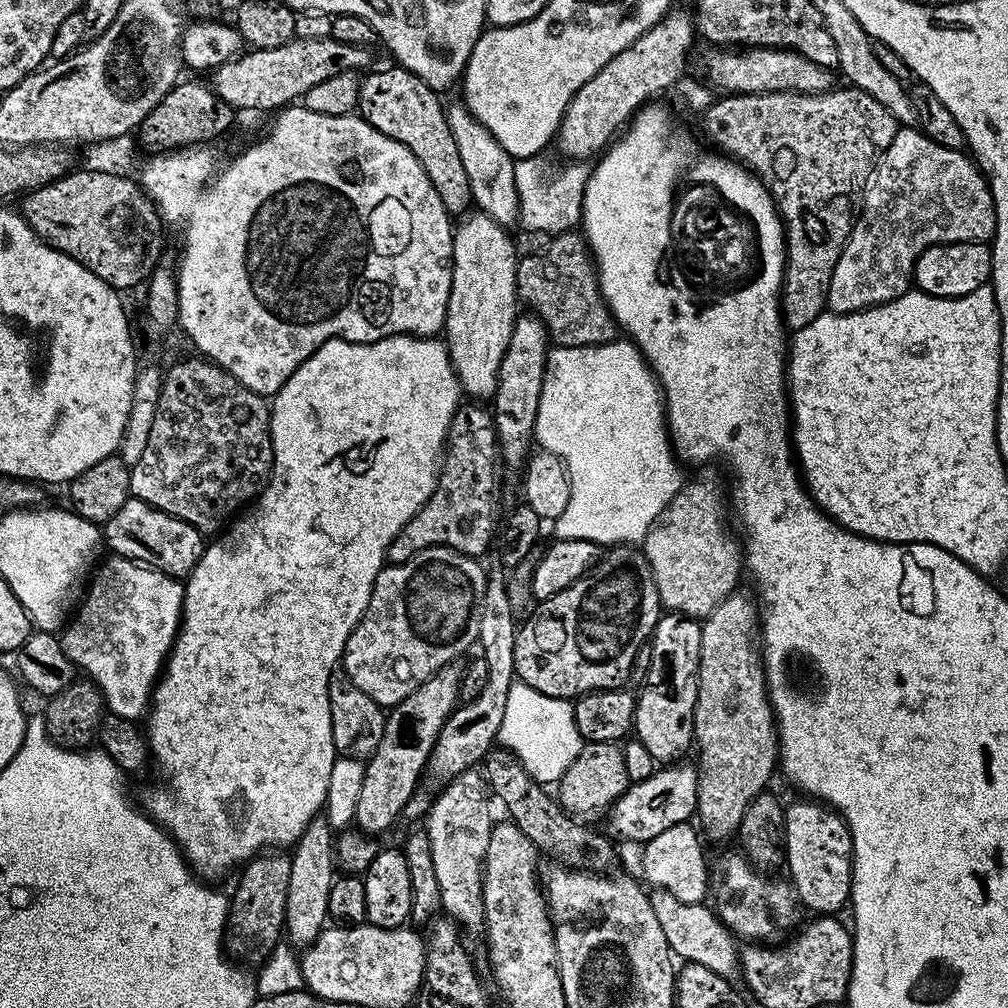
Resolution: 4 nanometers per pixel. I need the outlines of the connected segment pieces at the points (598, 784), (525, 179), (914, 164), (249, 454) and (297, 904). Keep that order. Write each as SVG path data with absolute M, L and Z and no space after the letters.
M585 743L583 751L578 754L570 764L568 772L562 774L558 781L560 807L573 818L588 818L584 816L596 816L599 812L601 815L607 813L612 803L627 790L630 784L624 750L619 743Z
M543 155L516 160L514 182L519 198L519 225L545 236L563 235L573 231L583 219L586 182L591 169L584 162L570 162L562 172L554 173Z
M916 126L897 127L890 146L881 154L880 159L872 167L868 180L864 184L862 203L858 208L858 215L852 225L852 232L844 244L842 254L838 258L838 266L834 266L834 274L830 278L830 290L828 291L829 312L861 312L863 308L873 308L879 304L890 302L902 294L906 294L913 287L916 260L930 246L935 244L970 244L973 242L988 242L996 234L996 211L992 201L992 192L988 188L988 181L983 172L974 163L971 155L965 154L958 148L947 148L938 146L938 142L930 139L925 132L921 132Z
M200 356L193 357L194 358L182 360L172 365L170 368L167 367L165 369L162 388L159 399L156 402L154 420L152 421L150 434L148 434L146 448L144 448L140 460L131 467L131 472L129 474L129 490L135 499L146 502L150 506L154 506L166 514L182 518L187 524L194 525L201 534L209 534L208 532L216 534L219 533L241 509L251 505L253 501L255 501L256 497L263 492L264 485L268 483L268 479L272 477L273 448L268 424L271 413L269 403L265 397L242 386L228 371L224 368L217 367L217 365L213 364L210 360Z
M323 815L312 819L290 852L290 890L286 890L283 931L296 944L307 946L318 938L329 923L327 902L334 881L334 829Z

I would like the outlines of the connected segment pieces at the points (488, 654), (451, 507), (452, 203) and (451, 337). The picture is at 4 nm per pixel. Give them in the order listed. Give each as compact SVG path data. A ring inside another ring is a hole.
M493 575L482 598L482 622L478 641L478 648L484 651L481 652L482 658L488 663L486 687L482 694L478 694L478 698L463 701L442 726L436 745L432 747L432 755L428 758L426 772L429 777L432 775L439 782L453 780L458 774L479 765L493 751L502 727L502 718L505 717L506 700L516 680L514 642L517 631L518 617L510 610L510 598L506 598L505 577Z
M464 402L456 409L452 415L452 421L448 427L448 433L444 439L444 450L442 453L442 463L438 468L436 478L436 489L430 494L430 498L398 530L398 534L390 542L388 555L386 557L388 564L401 564L410 562L422 550L427 548L453 548L456 552L461 552L464 556L473 558L483 557L483 552L488 547L493 547L494 537L498 532L498 516L496 520L496 511L500 508L500 468L502 461L500 458L500 443L496 441L496 421L493 413L483 408L480 402Z
M391 67L381 72L369 71L361 79L359 115L370 126L374 126L374 130L402 142L402 146L406 146L406 150L418 158L422 170L426 170L426 178L430 178L434 190L438 190L438 198L442 198L442 206L446 206L448 213L467 213L473 207L470 178L466 178L458 145L454 143L454 134L450 134L445 105L440 105L436 97L439 95L426 86L422 78L405 68Z
M476 210L461 220L464 221L455 225L452 234L452 285L442 336L461 389L472 398L492 398L496 394L498 366L502 354L506 354L506 346L510 346L510 334L518 315L518 251L504 233L505 225L495 224L485 212Z

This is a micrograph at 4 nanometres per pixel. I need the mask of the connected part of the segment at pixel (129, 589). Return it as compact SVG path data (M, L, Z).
M113 555L95 569L86 591L71 617L70 623L59 633L58 639L66 658L75 664L87 679L93 680L104 696L107 711L114 716L139 721L152 703L152 691L164 670L184 611L184 584L177 577Z

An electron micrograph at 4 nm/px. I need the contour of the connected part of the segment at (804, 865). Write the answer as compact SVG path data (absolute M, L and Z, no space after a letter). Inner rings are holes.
M811 798L799 799L784 809L787 875L801 905L809 913L839 913L839 908L849 903L852 894L852 835L843 816L835 808Z

